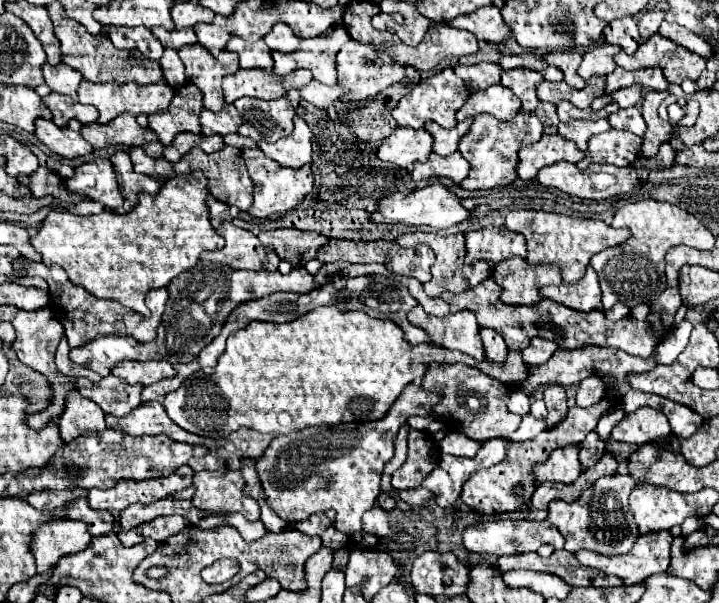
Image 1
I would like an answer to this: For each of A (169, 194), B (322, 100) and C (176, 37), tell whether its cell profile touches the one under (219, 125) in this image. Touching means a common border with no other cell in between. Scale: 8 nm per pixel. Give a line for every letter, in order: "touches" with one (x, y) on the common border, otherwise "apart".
A: apart
B: apart
C: apart

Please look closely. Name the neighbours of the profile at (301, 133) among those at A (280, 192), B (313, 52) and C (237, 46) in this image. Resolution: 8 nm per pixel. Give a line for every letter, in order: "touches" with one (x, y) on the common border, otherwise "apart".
A: touches (278, 162)
B: apart
C: apart

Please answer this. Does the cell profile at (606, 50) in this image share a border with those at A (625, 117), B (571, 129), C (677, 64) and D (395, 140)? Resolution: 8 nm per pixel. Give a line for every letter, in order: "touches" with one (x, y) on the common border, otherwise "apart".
A: apart
B: apart
C: touches (614, 60)
D: apart

